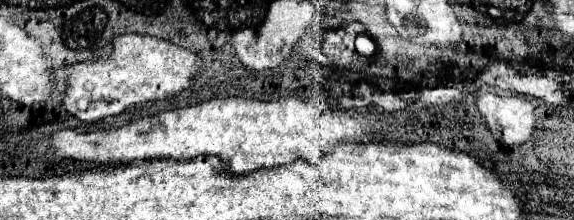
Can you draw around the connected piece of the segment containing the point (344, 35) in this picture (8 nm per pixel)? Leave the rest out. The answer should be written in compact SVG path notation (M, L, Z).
M350 23L348 31L346 29L324 31L324 37L322 37L322 43L320 43L322 51L332 57L332 61L338 69L352 69L354 67L352 65L354 55L356 55L354 39L360 33L366 33L364 25L360 25L360 23Z

